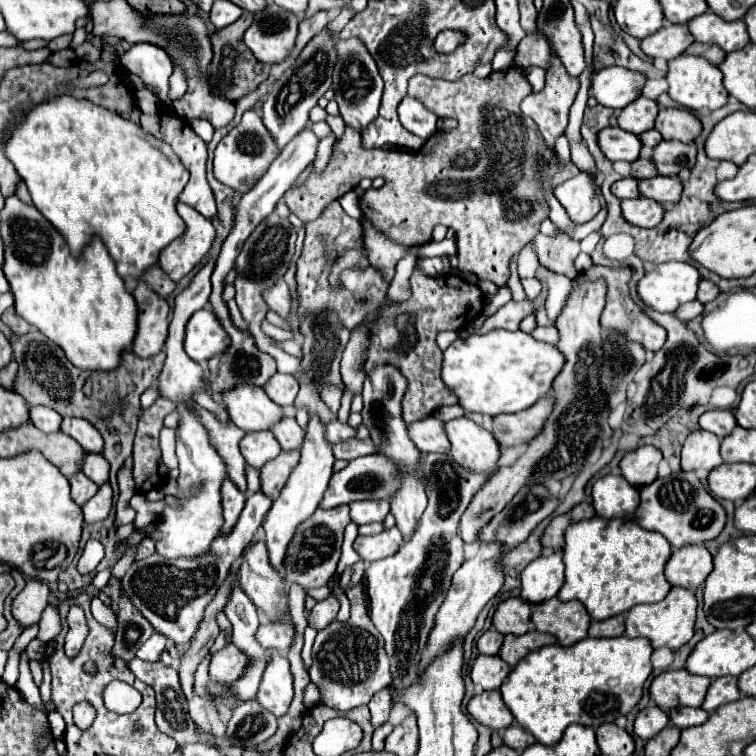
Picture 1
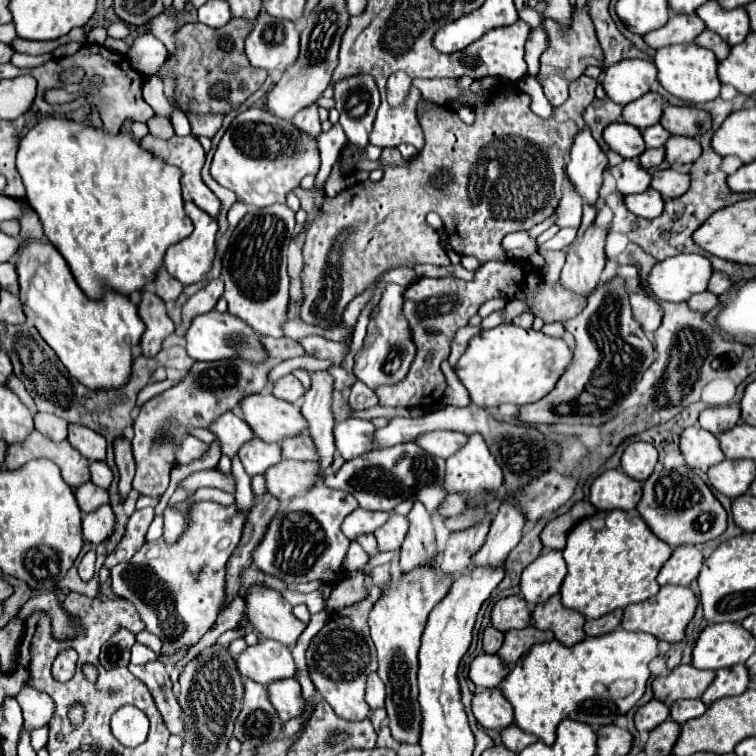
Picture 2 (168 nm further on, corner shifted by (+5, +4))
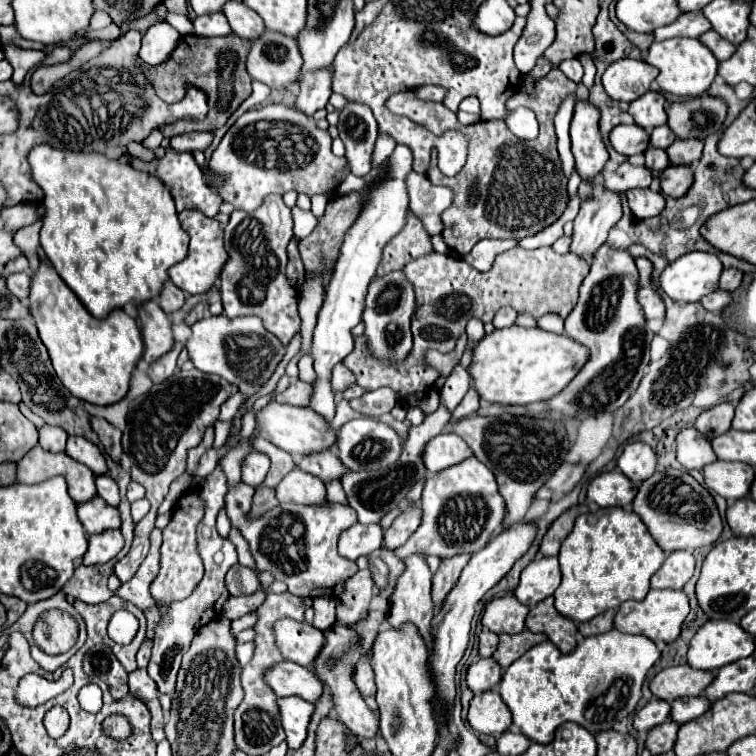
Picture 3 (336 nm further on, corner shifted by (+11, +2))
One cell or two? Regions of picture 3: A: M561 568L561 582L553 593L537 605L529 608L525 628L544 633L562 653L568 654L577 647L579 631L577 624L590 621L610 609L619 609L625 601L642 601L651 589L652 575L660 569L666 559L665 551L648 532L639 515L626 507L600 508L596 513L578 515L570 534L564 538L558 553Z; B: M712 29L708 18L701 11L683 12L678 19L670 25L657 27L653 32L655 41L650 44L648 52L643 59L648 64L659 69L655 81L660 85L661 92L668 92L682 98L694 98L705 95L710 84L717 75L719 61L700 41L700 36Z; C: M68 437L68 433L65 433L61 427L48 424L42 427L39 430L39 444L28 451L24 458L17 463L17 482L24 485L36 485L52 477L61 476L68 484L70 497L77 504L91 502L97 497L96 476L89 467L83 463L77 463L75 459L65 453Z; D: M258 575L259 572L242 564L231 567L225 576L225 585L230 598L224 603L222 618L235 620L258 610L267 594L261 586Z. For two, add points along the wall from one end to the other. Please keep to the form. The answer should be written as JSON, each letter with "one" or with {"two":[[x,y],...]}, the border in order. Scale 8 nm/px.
{"A":{"two":[[553,595],[555,608],[576,624]]},"B":{"two":[[699,38],[674,36],[655,41]]},"C":{"two":[[39,444],[43,450],[64,452]]},"D":{"two":[[261,587],[250,593],[230,596]]}}

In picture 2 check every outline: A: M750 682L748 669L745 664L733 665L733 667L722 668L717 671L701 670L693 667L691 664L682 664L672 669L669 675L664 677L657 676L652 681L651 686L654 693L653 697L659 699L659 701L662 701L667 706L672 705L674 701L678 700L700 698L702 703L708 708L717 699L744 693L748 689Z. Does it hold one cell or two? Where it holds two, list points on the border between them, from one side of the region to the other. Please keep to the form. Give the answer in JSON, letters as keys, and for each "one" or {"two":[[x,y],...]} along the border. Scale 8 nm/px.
{"A":{"two":[[715,671],[714,677],[701,694],[701,697]]}}

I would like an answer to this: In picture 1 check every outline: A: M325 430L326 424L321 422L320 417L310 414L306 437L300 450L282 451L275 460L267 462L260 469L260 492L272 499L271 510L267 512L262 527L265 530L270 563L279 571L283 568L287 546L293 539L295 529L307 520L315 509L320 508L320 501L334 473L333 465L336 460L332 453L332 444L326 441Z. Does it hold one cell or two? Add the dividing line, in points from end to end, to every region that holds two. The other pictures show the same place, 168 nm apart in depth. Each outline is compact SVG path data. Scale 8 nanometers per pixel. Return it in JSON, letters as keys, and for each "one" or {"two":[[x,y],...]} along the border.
{"A":{"two":[[300,450],[299,462],[291,470],[280,493],[272,502]]}}

